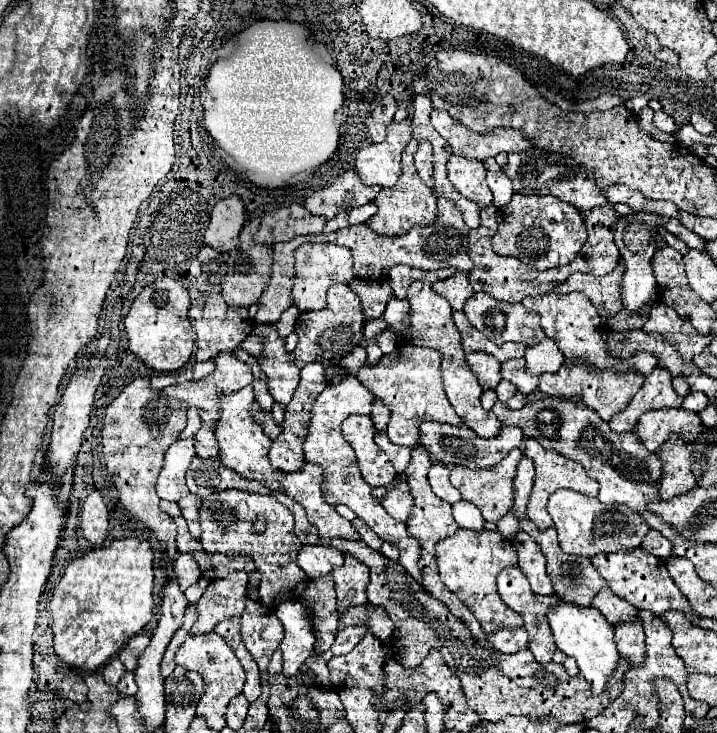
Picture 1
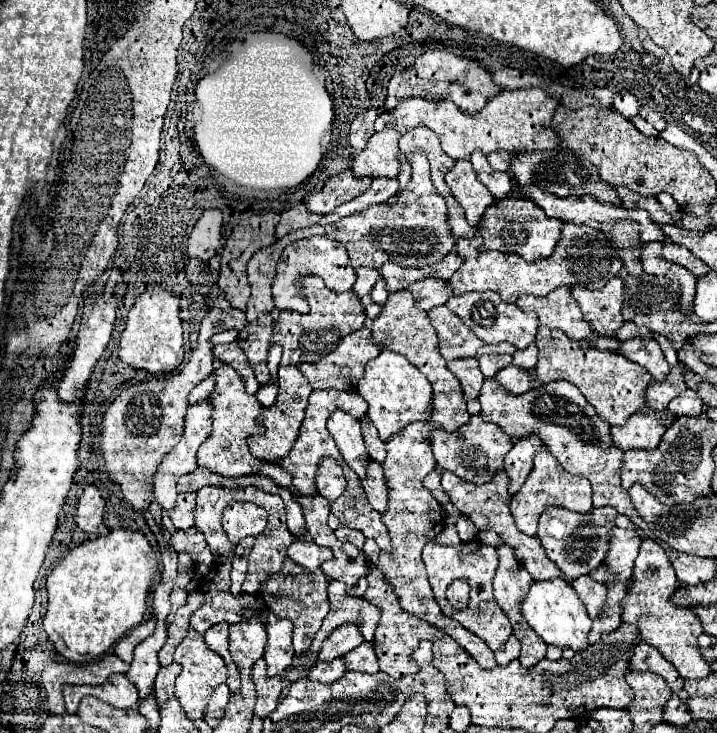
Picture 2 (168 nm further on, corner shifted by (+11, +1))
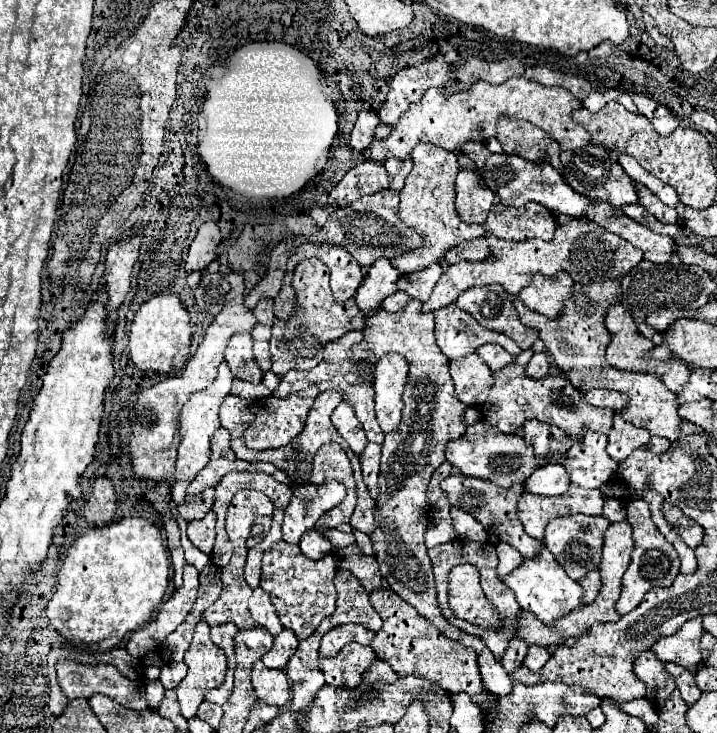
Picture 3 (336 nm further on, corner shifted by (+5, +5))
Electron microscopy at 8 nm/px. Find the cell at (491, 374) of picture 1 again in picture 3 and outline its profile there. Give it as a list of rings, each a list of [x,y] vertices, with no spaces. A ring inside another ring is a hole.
[[[476,353],[452,359],[450,375],[456,385],[456,397],[470,407],[480,407],[494,383],[492,371]]]

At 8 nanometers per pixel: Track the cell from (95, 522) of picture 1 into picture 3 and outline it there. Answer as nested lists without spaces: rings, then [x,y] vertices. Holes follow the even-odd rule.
[[[98,477],[98,479],[94,481],[92,497],[90,497],[88,503],[86,503],[84,517],[86,517],[90,523],[102,527],[102,525],[112,523],[114,511],[116,511],[114,485],[112,485],[112,481],[106,479],[106,477]]]

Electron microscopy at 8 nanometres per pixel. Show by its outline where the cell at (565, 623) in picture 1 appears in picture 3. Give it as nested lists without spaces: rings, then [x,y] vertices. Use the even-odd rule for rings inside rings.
[[[546,547],[540,549],[538,557],[524,559],[522,565],[518,565],[518,569],[508,573],[502,581],[516,593],[518,605],[526,611],[532,611],[546,625],[550,625],[554,619],[558,619],[574,609],[580,609],[584,605],[582,587],[566,575],[566,571],[556,563],[554,555]]]

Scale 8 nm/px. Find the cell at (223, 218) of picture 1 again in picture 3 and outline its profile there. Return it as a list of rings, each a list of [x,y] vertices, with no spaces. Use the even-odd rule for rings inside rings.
[[[206,221],[200,229],[196,239],[190,243],[190,273],[202,271],[216,259],[216,247],[220,243],[220,229],[214,221]]]

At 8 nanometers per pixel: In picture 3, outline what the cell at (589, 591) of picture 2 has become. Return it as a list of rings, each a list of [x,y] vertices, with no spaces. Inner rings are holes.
[[[590,571],[586,573],[586,577],[582,577],[578,581],[584,589],[584,595],[582,595],[582,603],[590,603],[590,599],[594,599],[594,595],[598,595],[598,589],[600,589],[600,573],[598,571]]]

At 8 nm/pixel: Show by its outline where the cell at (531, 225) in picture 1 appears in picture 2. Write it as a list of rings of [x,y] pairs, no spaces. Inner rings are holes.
[[[506,197],[492,203],[478,223],[478,233],[482,235],[486,249],[500,253],[520,253],[520,257],[524,257],[528,263],[550,257],[562,237],[562,229],[564,221],[546,217],[544,209],[526,197]]]

